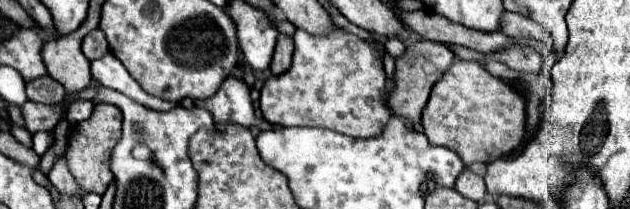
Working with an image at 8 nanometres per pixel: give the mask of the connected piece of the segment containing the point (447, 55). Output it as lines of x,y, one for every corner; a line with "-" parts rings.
430,40
412,42
406,48
404,56
396,60
396,88
388,96
388,106
392,108
392,112
396,116
406,116
414,124
418,124
420,116
422,116
422,108
428,102
432,86
436,84
436,80
440,80
444,76
444,72
450,68
454,58
456,58
454,52
446,44
430,42

